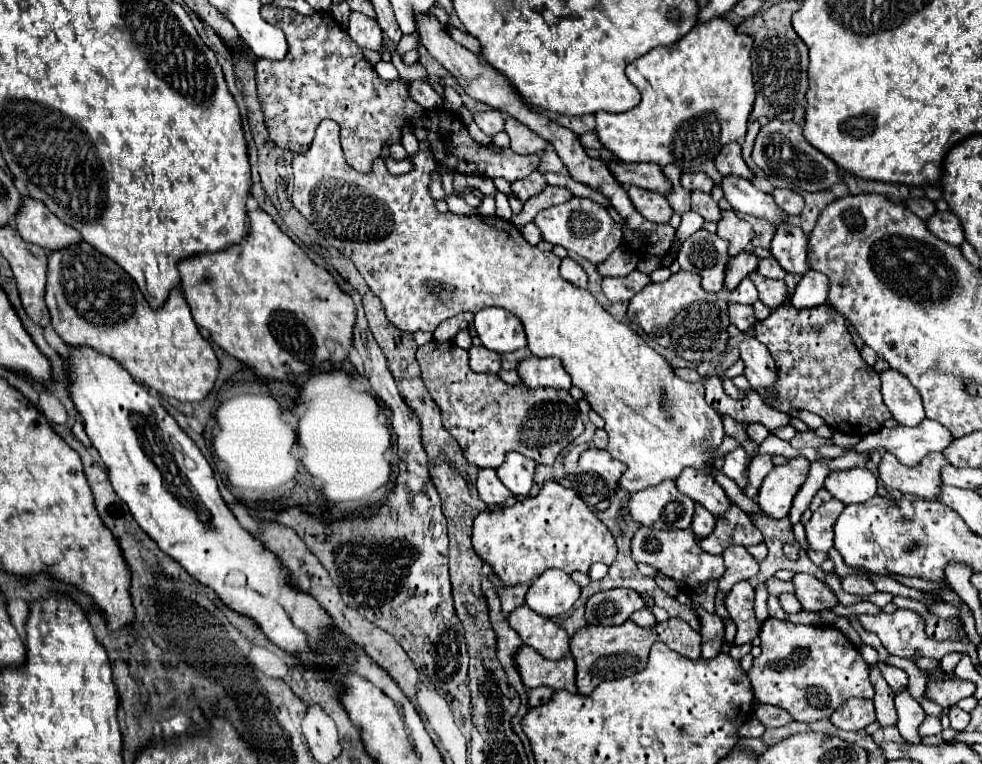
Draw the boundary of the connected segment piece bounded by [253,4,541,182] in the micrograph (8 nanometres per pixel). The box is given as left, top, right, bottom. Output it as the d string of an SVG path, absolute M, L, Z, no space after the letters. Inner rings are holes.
M265 4L261 16L269 24L281 28L289 44L285 60L269 62L257 58L253 64L265 126L269 138L279 148L293 154L307 152L317 124L323 118L333 118L341 126L341 148L347 164L363 174L371 172L373 162L381 156L385 146L401 142L403 128L409 128L419 142L427 142L441 166L461 174L479 174L515 182L539 168L541 158L537 154L521 156L509 148L501 150L493 144L479 144L469 136L467 126L453 112L419 108L419 104L407 94L407 82L383 80L363 56L363 50L331 14L315 12L311 16L301 16L291 8Z

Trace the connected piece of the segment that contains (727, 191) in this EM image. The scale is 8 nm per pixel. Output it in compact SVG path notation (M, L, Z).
M723 176L719 186L723 188L723 194L733 210L763 218L775 226L785 222L785 214L777 208L775 200L769 194L759 192L749 180L743 180L739 176Z

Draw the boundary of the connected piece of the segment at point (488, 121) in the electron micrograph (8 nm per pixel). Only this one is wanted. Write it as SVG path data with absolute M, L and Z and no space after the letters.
M487 110L487 112L479 112L473 116L473 122L487 134L487 136L495 136L497 132L503 130L505 126L505 118L499 110Z

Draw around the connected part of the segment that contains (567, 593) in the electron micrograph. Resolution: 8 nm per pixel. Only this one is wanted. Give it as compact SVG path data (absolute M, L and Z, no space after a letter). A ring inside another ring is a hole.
M547 570L527 590L527 606L545 618L557 618L573 608L579 594L581 588L571 580L569 574Z

